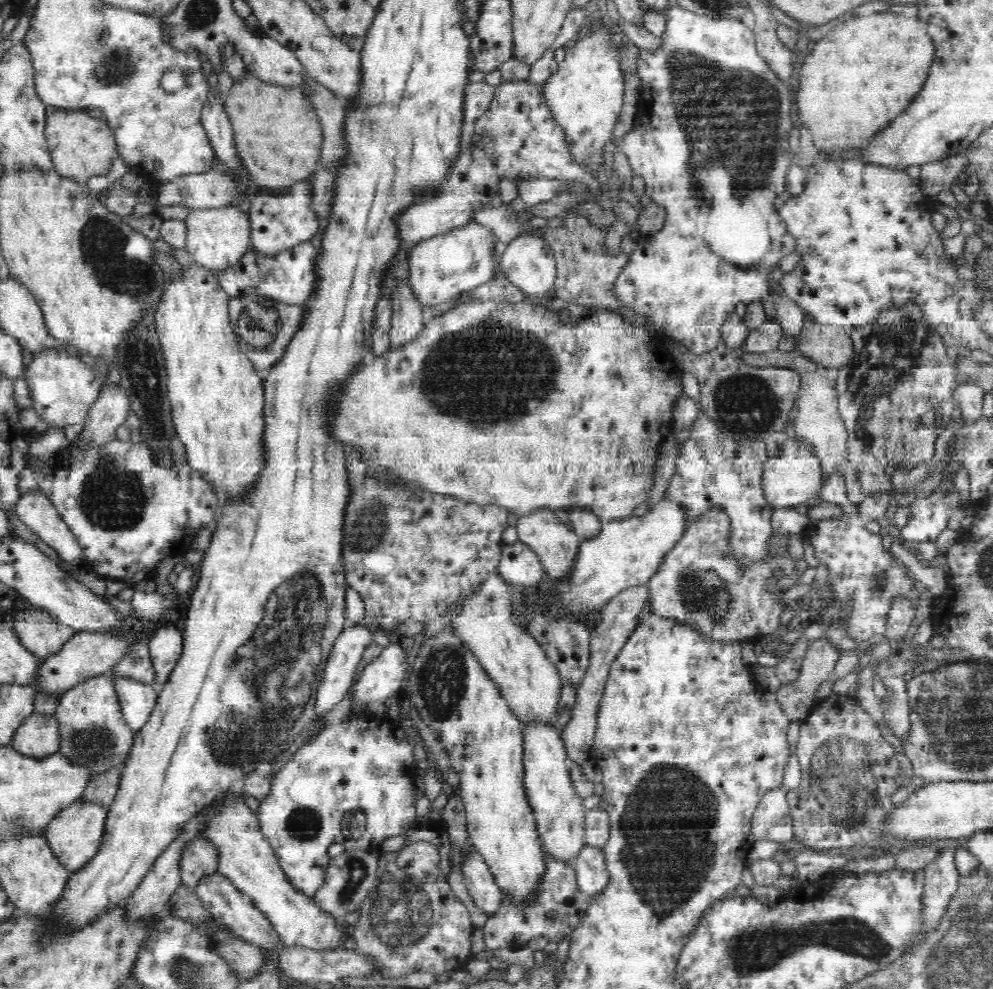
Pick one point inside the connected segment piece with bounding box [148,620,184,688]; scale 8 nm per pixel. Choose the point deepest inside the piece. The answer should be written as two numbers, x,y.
165,647

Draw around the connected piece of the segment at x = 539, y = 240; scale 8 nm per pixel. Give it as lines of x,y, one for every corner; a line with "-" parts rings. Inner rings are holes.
524,233
501,247
499,268
514,285
528,293
530,299
540,301
544,294
552,292
556,280
557,268
555,252
543,235

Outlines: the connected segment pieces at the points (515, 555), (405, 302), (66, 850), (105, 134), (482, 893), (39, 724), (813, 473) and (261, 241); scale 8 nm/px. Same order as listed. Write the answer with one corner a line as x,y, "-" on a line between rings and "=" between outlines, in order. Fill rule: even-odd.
520,540
503,547
497,572
508,582
527,586
537,586
544,578
537,554
=
400,283
393,293
396,304
390,322
389,351
402,351
420,338
429,315
423,304
414,298
411,287
=
77,801
59,812
46,826
46,836
60,863
73,874
87,868
102,849
107,828
108,806
=
57,110
48,116
44,136
46,151
48,151
51,160
51,168
57,170
62,176
72,177
81,185
86,185
88,180
94,176
108,176
108,172
114,170
116,160
121,158
115,132
110,128
107,120
90,117
86,115
84,110
=
477,851
469,859
463,882
466,884
470,897
474,899
476,906
482,909
488,918
499,914
505,899
500,888
492,879
488,866
480,859
=
32,713
16,731
12,747
18,752
37,758
60,753
62,737
58,719
55,715
40,716
=
788,437
778,455
769,458
764,468
764,489
774,508
795,507
808,500
820,498
824,491
826,479
823,460
816,455
814,445
807,440
=
309,182
290,186
287,194
260,194
247,204
251,222
251,251
259,259
272,258
297,244
309,241
318,230
318,217
309,207

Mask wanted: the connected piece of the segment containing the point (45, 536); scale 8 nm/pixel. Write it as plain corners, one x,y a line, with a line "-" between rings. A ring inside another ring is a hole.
30,488
23,492
15,502
15,512
62,560
77,564
81,558
80,547
42,488

